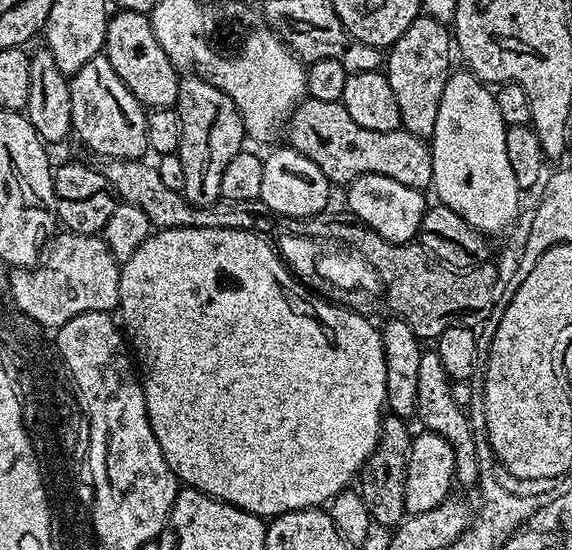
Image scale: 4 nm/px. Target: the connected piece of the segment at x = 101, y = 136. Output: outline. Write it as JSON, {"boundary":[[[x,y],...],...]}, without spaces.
{"boundary":[[[99,53],[89,64],[84,64],[76,74],[70,75],[71,84],[71,128],[74,137],[79,137],[103,160],[142,159],[148,153],[148,111],[125,88],[125,80],[113,72],[106,53]]]}

